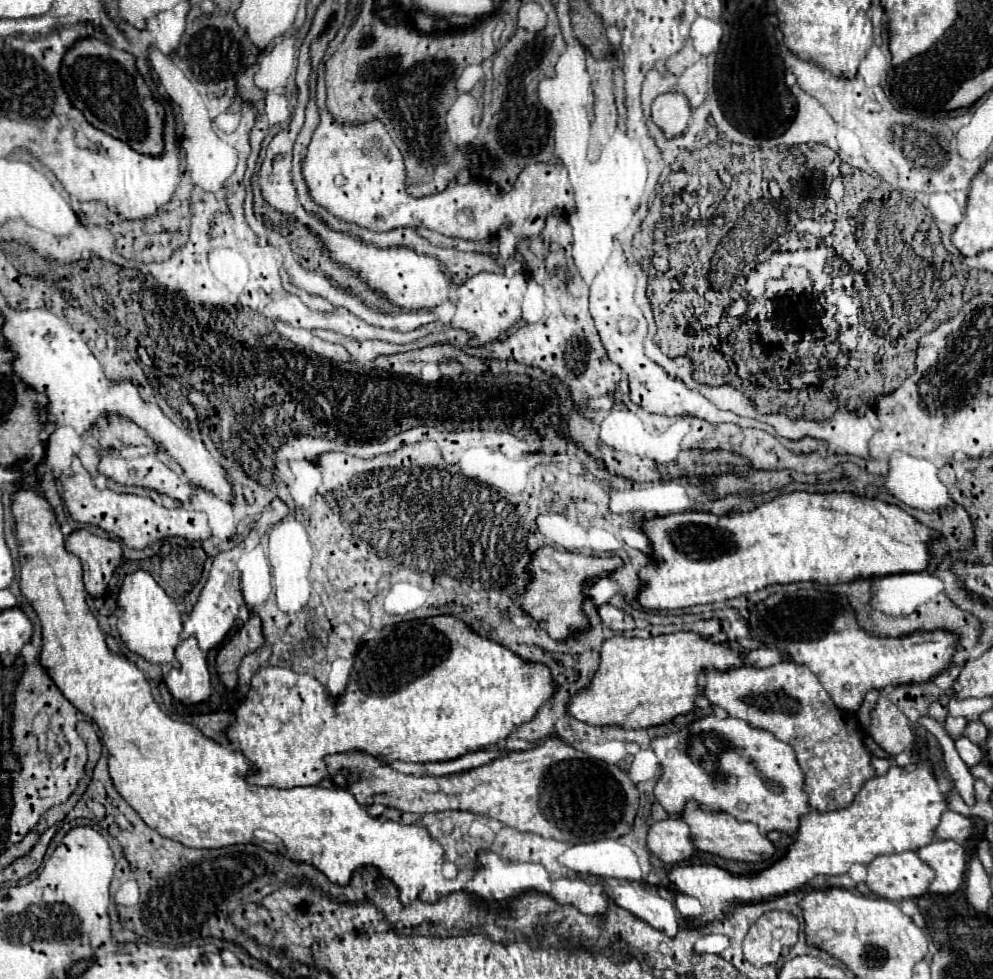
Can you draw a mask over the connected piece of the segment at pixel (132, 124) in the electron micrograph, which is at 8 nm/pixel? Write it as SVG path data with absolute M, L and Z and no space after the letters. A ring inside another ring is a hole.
M82 37L66 51L60 77L70 103L80 109L96 129L126 141L136 153L160 157L164 153L164 107L152 97L150 87L136 69L136 57L110 47L94 37Z

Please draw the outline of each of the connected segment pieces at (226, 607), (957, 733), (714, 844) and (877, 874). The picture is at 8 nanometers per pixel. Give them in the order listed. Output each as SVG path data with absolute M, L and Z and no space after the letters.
M237 546L226 551L226 553L218 553L214 557L210 577L208 577L192 613L189 614L187 621L183 622L181 639L194 636L198 639L198 645L200 645L202 651L212 649L214 645L218 645L226 637L226 633L230 631L230 627L234 625L234 621L238 617L240 605L244 605L244 599L242 599L242 593L240 593L240 575L238 575L238 569L236 569L240 551L242 551L242 547Z
M946 715L946 721L944 721L944 729L946 729L946 733L948 733L948 737L950 739L960 739L962 735L966 735L964 731L966 731L966 725L968 725L970 721L966 719L966 717L952 717L952 715Z
M694 799L686 803L680 817L690 827L690 839L700 851L708 851L708 853L720 855L724 859L734 859L734 861L762 861L762 859L772 857L774 853L774 845L768 841L766 835L758 831L754 823L740 823L734 817L730 817L730 813L724 813L724 811L716 811L716 813L704 811L702 805Z
M904 851L876 857L868 865L866 885L882 899L900 901L926 893L932 879L934 871L914 851Z

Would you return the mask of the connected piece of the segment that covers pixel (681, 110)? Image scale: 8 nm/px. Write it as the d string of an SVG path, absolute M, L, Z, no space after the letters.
M670 91L654 99L652 121L664 131L666 137L680 135L690 119L690 103L684 93Z

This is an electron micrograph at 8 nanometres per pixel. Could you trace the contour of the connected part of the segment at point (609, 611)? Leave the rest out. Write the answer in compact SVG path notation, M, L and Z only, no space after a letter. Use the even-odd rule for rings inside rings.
M606 603L606 605L600 605L598 607L598 615L602 619L602 623L612 629L614 633L624 633L624 631L630 631L634 629L634 619L626 613L622 613L620 609L616 609L614 605Z

